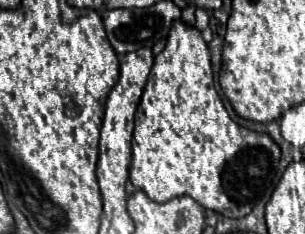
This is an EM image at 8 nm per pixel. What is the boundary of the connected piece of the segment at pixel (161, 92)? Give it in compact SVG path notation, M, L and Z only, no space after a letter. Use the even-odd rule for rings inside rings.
M176 20L166 48L154 58L136 110L132 184L154 202L192 196L208 210L228 218L242 218L272 188L280 156L278 144L268 134L242 128L228 116L214 88L208 44L200 30Z

